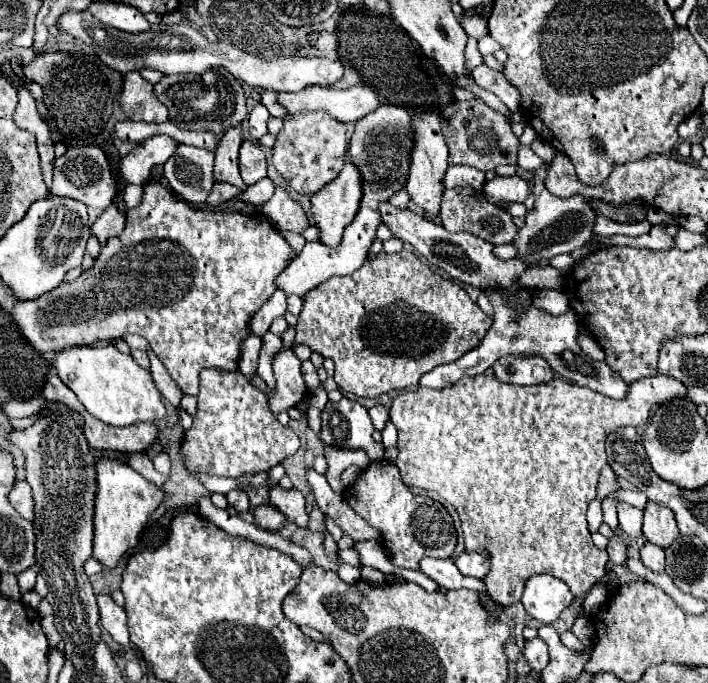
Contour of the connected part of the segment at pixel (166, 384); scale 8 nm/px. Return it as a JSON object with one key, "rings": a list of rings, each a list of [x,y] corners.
{"rings":[[[150,349],[147,354],[150,359],[151,375],[158,390],[163,398],[169,401],[171,405],[178,408],[183,397],[183,393],[176,386],[176,383],[170,377],[167,369],[164,367],[158,357],[156,357],[154,352]]]}

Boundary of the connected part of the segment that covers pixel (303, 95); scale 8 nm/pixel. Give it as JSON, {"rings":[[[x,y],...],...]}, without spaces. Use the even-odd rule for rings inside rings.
{"rings":[[[356,85],[350,89],[304,87],[298,93],[278,91],[276,99],[288,113],[322,109],[344,123],[358,121],[380,105],[376,93],[368,85]]]}

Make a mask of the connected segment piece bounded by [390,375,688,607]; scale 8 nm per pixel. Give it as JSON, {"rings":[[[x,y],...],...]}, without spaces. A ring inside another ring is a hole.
{"rings":[[[476,375],[476,377],[462,377],[456,385],[444,387],[444,389],[414,389],[414,391],[400,391],[400,395],[392,401],[390,407],[390,421],[396,425],[398,429],[398,469],[402,475],[402,481],[408,487],[420,487],[420,489],[432,489],[438,495],[442,495],[448,503],[452,503],[460,515],[462,521],[462,531],[464,531],[464,551],[472,553],[472,551],[486,551],[490,557],[490,571],[488,575],[482,579],[486,585],[486,593],[490,595],[490,599],[502,607],[514,605],[520,601],[522,597],[522,587],[526,585],[526,581],[532,575],[538,573],[548,573],[554,575],[558,579],[562,579],[570,591],[574,593],[574,597],[586,595],[594,583],[598,583],[604,575],[606,575],[606,563],[608,563],[608,553],[606,549],[598,549],[592,543],[588,525],[586,525],[586,509],[588,503],[596,497],[596,487],[598,487],[598,475],[600,469],[606,465],[606,451],[604,451],[604,441],[608,437],[608,433],[616,427],[624,427],[624,425],[632,425],[638,427],[642,423],[646,423],[648,413],[652,409],[652,405],[662,405],[670,399],[678,399],[678,397],[688,397],[686,387],[676,381],[674,377],[668,375],[656,375],[656,377],[648,377],[642,381],[636,381],[630,385],[628,389],[628,397],[622,401],[614,401],[610,397],[604,397],[596,391],[578,387],[574,383],[564,381],[562,377],[552,377],[552,381],[548,383],[540,383],[540,385],[530,385],[530,387],[522,387],[522,385],[508,385],[508,383],[500,383],[496,377],[486,377],[486,375]]]}

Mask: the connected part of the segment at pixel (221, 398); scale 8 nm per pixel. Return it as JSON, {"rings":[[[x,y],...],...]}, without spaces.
{"rings":[[[204,369],[200,373],[198,413],[190,431],[184,433],[180,457],[188,471],[222,477],[242,477],[268,471],[300,449],[300,437],[278,423],[268,409],[268,397],[256,389],[242,373],[222,373]]]}

